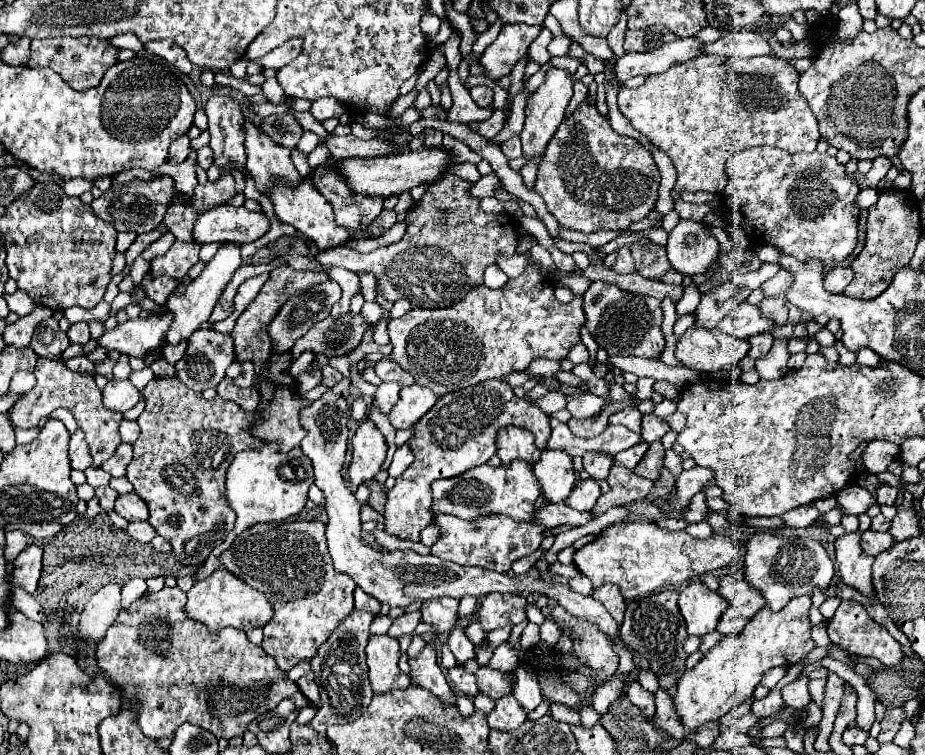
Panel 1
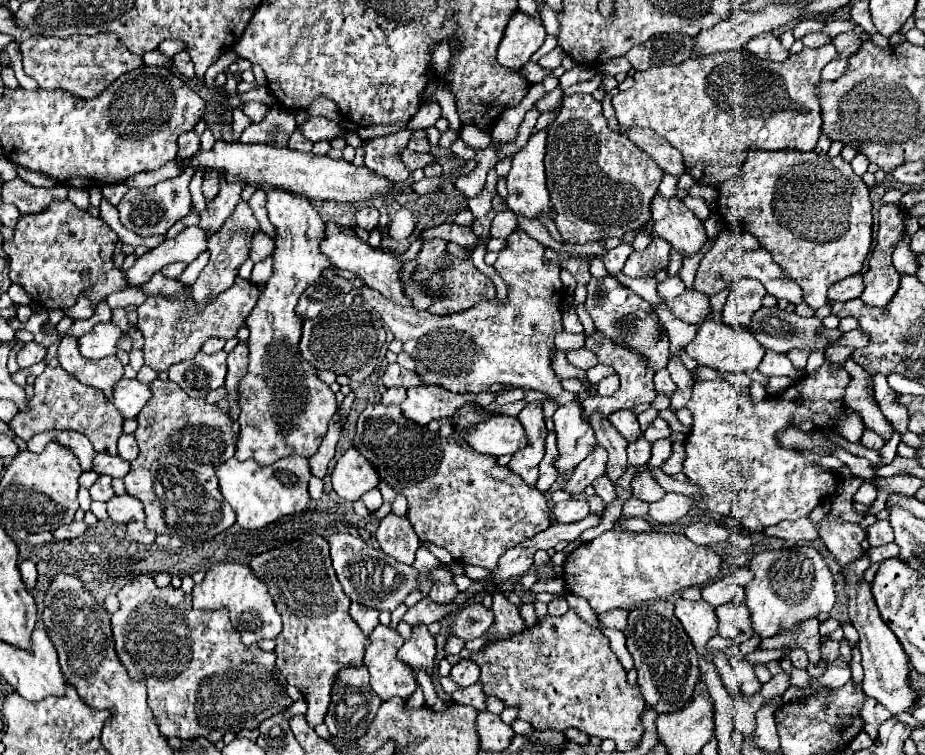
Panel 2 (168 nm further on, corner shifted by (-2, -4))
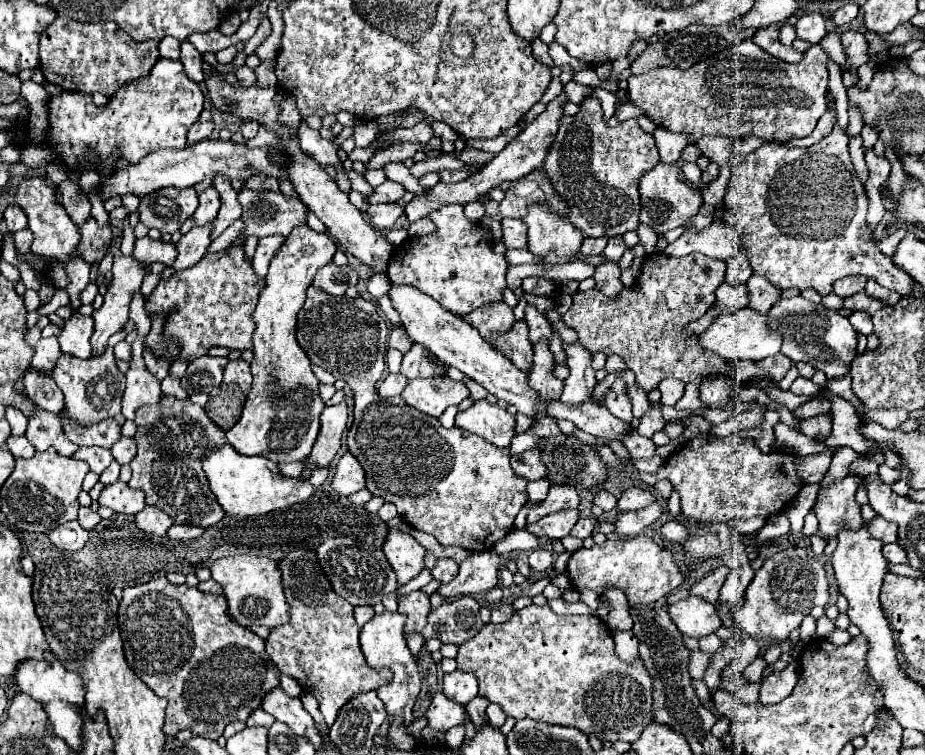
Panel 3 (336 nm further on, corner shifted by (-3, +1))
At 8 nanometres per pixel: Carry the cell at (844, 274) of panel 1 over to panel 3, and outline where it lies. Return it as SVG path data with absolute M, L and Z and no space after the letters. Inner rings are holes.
M851 275L851 277L843 277L843 279L839 279L833 287L833 291L839 295L839 297L851 297L851 295L855 295L855 293L859 293L859 291L863 291L865 289L865 283L867 283L867 277L859 277L859 275Z

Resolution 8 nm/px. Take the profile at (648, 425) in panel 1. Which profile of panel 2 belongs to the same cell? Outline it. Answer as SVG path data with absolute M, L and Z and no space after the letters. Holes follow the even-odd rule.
M656 418L656 420L646 428L644 438L646 438L648 442L656 442L656 440L660 440L660 438L670 438L670 434L672 434L670 426L668 426L662 418Z

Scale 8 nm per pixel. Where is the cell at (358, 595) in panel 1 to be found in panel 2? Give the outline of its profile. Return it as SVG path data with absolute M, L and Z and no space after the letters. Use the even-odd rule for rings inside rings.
M350 604L350 616L356 620L356 624L362 628L362 632L366 636L370 636L370 632L378 626L378 610L366 608L364 604Z

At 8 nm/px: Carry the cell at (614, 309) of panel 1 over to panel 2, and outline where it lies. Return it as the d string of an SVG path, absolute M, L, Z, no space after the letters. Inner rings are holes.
M592 278L588 284L588 298L586 298L586 310L592 316L596 330L602 332L606 338L614 340L616 344L622 344L622 348L630 348L632 352L642 354L646 360L646 366L652 372L658 372L668 366L668 334L666 328L660 324L658 314L652 310L652 306L642 300L636 292L622 286L616 278Z

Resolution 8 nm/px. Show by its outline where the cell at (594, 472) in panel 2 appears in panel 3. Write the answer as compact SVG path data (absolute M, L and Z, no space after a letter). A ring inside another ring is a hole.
M559 485L559 487L551 487L547 499L541 505L537 505L535 509L531 509L529 515L533 513L535 517L545 517L549 513L567 511L567 509L575 509L575 507L579 507L577 489L571 485Z

